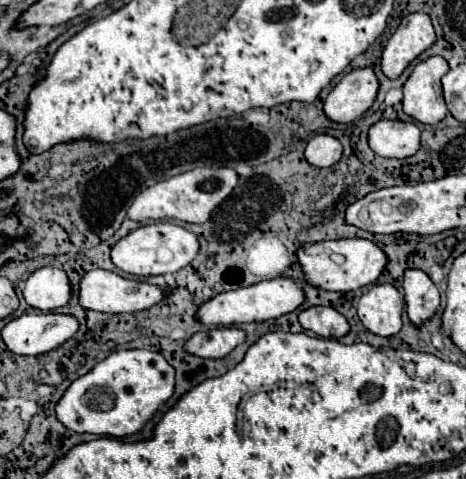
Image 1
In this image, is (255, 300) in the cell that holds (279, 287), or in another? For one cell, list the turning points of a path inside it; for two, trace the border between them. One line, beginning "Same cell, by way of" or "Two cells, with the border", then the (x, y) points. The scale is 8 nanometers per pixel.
Same cell, by way of (265, 291)

